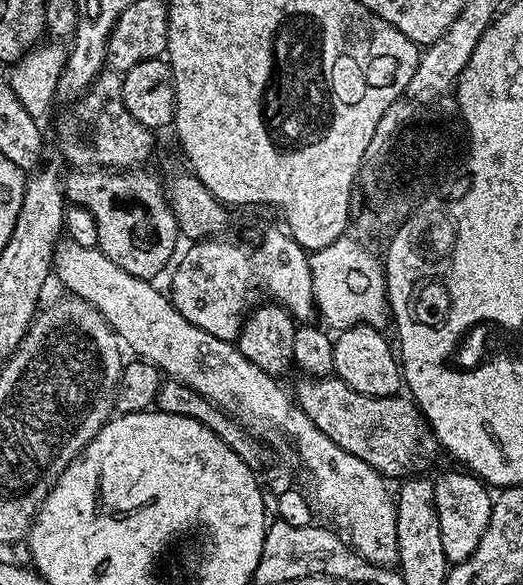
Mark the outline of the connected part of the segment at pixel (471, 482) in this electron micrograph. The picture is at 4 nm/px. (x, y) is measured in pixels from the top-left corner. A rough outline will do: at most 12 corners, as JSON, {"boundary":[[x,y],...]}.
{"boundary":[[477,475],[433,478],[445,553],[465,562],[494,499]]}

